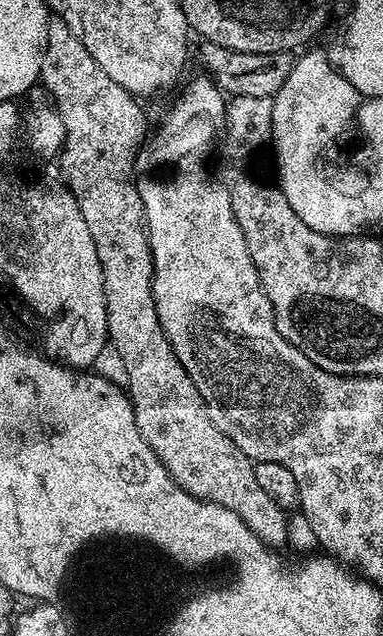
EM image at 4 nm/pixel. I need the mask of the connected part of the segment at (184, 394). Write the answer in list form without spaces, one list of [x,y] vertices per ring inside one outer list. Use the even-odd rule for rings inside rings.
[[[50,17],[47,36],[49,39],[43,52],[43,68],[39,82],[42,87],[49,86],[53,93],[52,105],[59,120],[63,120],[65,145],[59,155],[61,170],[65,173],[63,182],[77,198],[83,220],[87,220],[87,228],[95,240],[95,252],[103,268],[108,345],[113,346],[115,352],[119,352],[123,365],[127,368],[127,393],[135,412],[135,424],[139,424],[143,440],[151,444],[151,452],[159,456],[163,468],[167,468],[178,486],[182,486],[187,493],[200,498],[202,502],[214,502],[240,516],[246,528],[266,546],[284,547],[287,543],[286,511],[282,510],[279,504],[275,504],[275,500],[271,500],[271,496],[267,496],[263,488],[259,488],[259,480],[255,480],[253,459],[248,458],[223,432],[219,432],[219,428],[215,428],[203,396],[199,396],[199,388],[195,388],[191,376],[187,376],[183,364],[179,364],[159,324],[153,299],[153,257],[145,231],[145,205],[137,191],[135,177],[133,178],[133,161],[137,158],[137,149],[143,146],[143,139],[146,137],[145,114],[137,104],[138,99],[119,84],[115,84],[115,80],[111,80],[111,76],[107,76],[107,72],[103,72],[99,64],[95,64],[91,52],[83,48],[75,32],[67,28],[62,18]]]

